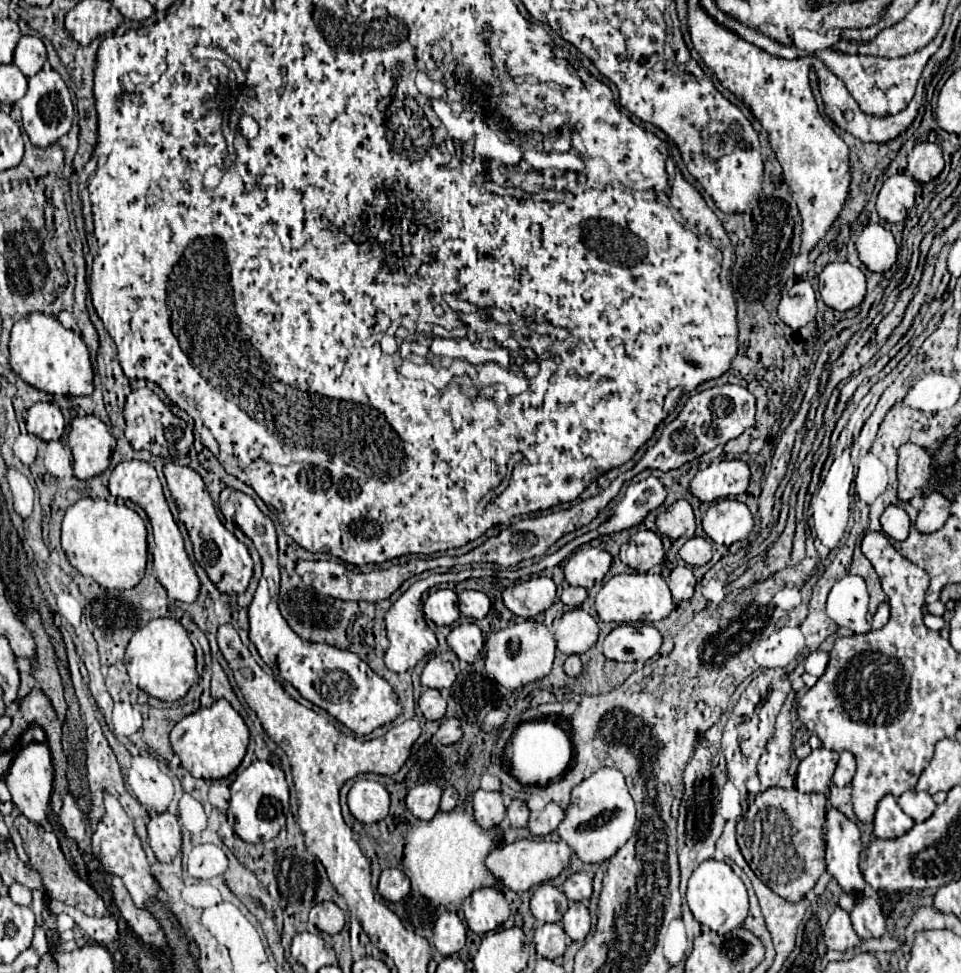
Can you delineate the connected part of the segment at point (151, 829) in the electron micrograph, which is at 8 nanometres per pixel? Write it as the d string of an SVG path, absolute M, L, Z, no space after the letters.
M168 811L154 815L148 823L148 839L158 861L170 863L182 845L182 835L176 815Z

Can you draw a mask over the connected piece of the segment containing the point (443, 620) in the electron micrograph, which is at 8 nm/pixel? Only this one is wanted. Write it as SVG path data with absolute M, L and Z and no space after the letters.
M438 589L432 591L430 597L424 601L424 615L434 621L438 627L452 625L458 621L458 597L452 589Z

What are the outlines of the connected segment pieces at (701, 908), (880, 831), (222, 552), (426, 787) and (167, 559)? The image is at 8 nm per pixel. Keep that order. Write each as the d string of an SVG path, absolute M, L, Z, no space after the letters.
M708 859L700 863L698 869L688 879L688 891L686 891L686 901L690 905L690 911L694 919L700 925L710 927L718 935L726 935L734 929L738 929L746 915L748 915L748 893L742 883L742 879L732 871L732 867L724 861L714 861Z
M884 795L882 801L876 807L874 817L874 835L880 839L900 837L902 833L910 831L914 821L898 807L898 801L894 795Z
M168 463L164 467L164 475L168 481L168 489L180 509L180 521L184 521L190 541L194 545L194 557L198 565L206 571L208 579L218 587L220 593L242 595L252 579L252 557L244 543L240 543L218 519L210 493L202 481L202 477L190 467L178 467Z
M424 783L408 791L406 807L418 819L432 819L440 809L440 797L442 797L442 789L438 785Z
M122 461L112 469L108 489L110 489L112 497L130 499L146 511L146 515L152 523L154 541L156 541L156 545L154 545L154 575L162 583L162 587L166 589L166 593L172 601L192 603L198 597L200 581L198 581L198 575L196 575L196 571L188 559L188 553L184 549L182 533L180 533L180 529L178 529L170 509L168 509L168 503L164 499L156 469L144 461Z

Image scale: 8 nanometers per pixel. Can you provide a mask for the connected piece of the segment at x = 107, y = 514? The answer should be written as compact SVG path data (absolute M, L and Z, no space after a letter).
M80 499L64 515L62 549L74 569L106 589L132 589L146 569L146 525L142 517L106 499Z

